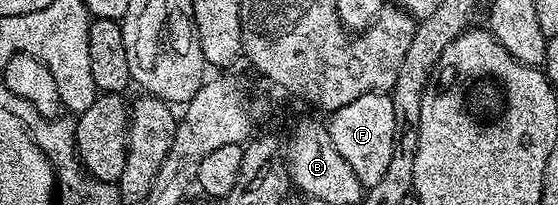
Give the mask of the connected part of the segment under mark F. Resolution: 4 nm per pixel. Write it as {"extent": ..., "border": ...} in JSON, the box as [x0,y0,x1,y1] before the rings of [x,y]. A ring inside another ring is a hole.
{"extent":[328,92,395,187],"border":[[[371,92],[360,96],[356,100],[352,100],[352,104],[344,104],[344,108],[333,111],[329,115],[328,129],[332,136],[332,144],[336,144],[336,152],[340,152],[340,156],[344,156],[344,160],[348,160],[352,172],[356,172],[356,180],[360,180],[363,187],[369,187],[374,184],[387,171],[388,162],[392,155],[393,129],[395,121],[392,114],[392,100],[389,93]]]}

